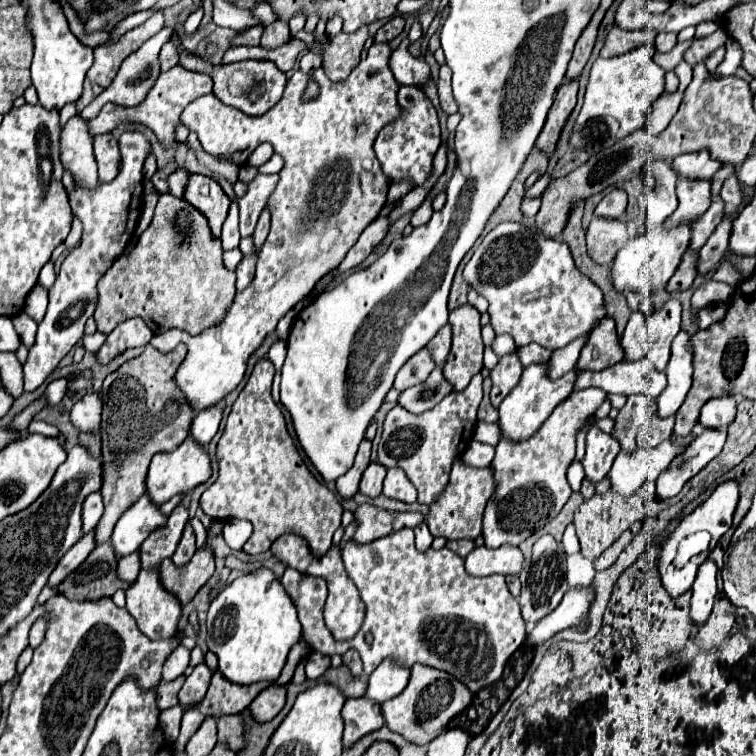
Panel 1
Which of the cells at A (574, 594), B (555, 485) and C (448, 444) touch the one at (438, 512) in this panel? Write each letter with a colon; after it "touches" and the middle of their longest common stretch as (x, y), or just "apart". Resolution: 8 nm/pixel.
A: apart
B: touches (489, 499)
C: touches (447, 481)

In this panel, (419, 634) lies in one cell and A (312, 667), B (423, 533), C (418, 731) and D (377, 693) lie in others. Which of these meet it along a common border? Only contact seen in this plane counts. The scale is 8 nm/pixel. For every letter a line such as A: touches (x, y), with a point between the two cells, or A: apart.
A: touches (321, 652)
B: touches (415, 545)
C: touches (443, 671)
D: touches (393, 660)

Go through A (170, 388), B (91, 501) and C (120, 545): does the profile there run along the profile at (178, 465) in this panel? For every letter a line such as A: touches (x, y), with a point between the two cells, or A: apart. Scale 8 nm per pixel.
A: touches (157, 453)
B: apart
C: touches (152, 499)

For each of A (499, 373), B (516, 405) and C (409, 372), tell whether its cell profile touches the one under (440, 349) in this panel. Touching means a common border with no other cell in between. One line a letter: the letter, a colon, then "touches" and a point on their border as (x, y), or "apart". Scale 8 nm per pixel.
A: apart
B: apart
C: touches (431, 356)

